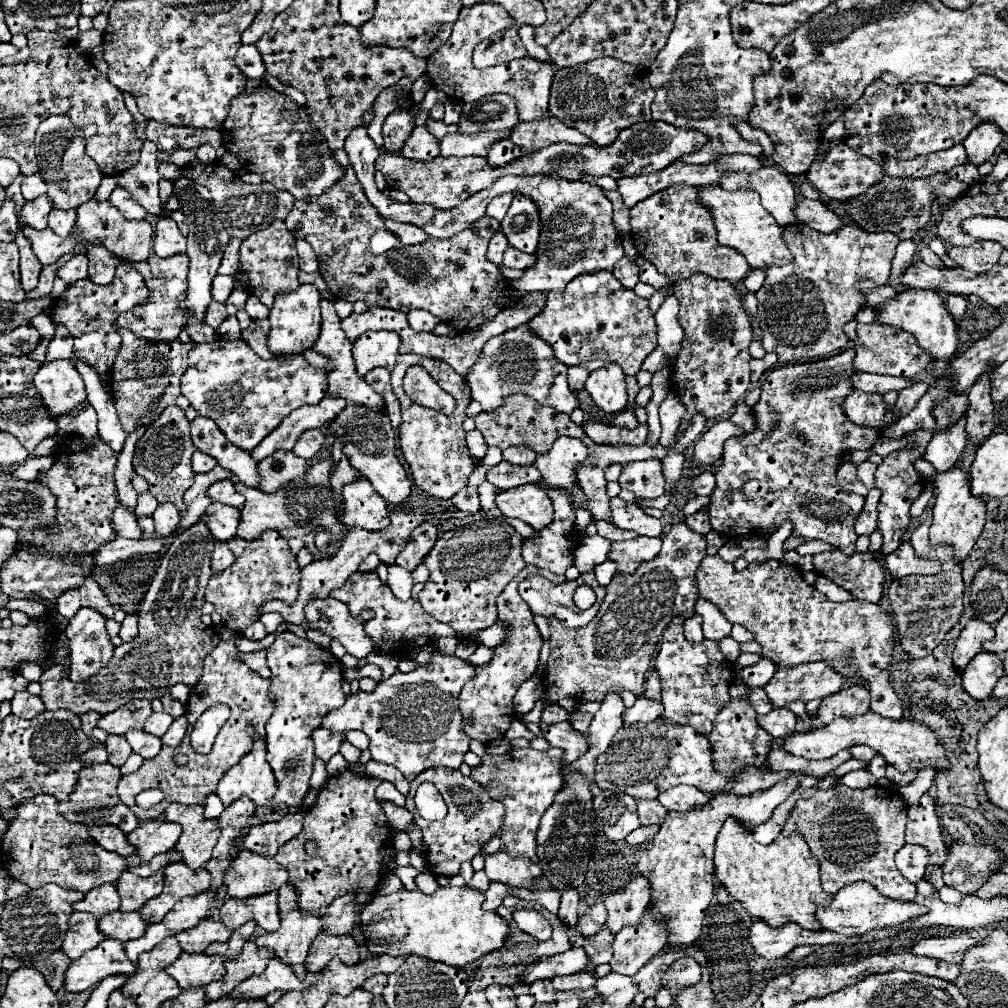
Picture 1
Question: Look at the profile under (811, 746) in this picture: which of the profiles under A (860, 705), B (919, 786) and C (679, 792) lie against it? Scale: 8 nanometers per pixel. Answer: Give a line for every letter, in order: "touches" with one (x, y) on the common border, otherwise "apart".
A: touches (843, 717)
B: touches (927, 766)
C: apart

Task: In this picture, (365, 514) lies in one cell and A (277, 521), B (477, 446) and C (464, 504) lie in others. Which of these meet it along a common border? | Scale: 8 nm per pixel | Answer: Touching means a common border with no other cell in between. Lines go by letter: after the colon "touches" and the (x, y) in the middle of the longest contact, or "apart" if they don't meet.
A: touches (339, 522)
B: apart
C: apart

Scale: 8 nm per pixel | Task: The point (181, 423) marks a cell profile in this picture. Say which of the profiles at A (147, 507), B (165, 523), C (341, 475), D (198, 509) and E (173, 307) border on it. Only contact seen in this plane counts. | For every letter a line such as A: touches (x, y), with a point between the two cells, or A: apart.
A: touches (153, 496)
B: touches (171, 503)
C: apart
D: touches (185, 491)
E: apart

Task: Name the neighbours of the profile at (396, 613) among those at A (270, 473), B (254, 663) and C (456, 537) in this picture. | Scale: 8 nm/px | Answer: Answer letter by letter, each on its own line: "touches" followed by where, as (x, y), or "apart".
A: apart
B: apart
C: touches (436, 618)

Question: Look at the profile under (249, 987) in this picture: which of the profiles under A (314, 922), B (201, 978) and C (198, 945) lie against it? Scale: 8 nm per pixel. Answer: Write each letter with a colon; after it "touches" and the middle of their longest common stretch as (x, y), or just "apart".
A: touches (291, 968)
B: apart
C: apart

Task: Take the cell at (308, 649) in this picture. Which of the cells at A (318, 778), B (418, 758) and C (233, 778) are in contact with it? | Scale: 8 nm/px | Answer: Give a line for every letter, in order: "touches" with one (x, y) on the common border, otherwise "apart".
A: touches (311, 773)
B: touches (331, 711)
C: touches (276, 781)

